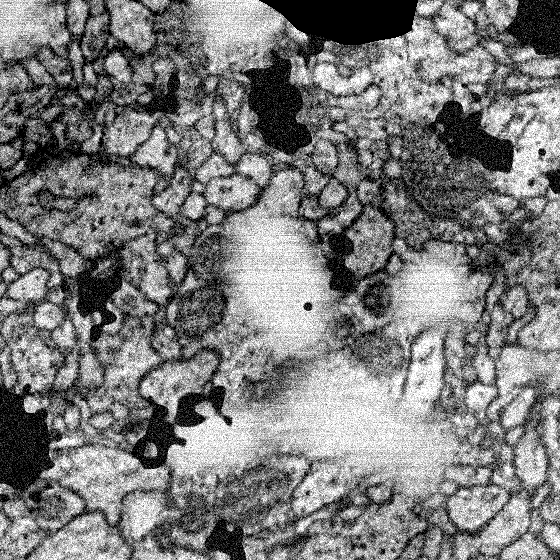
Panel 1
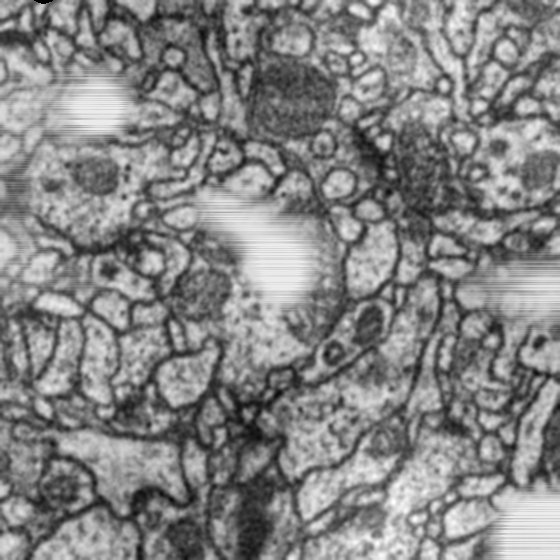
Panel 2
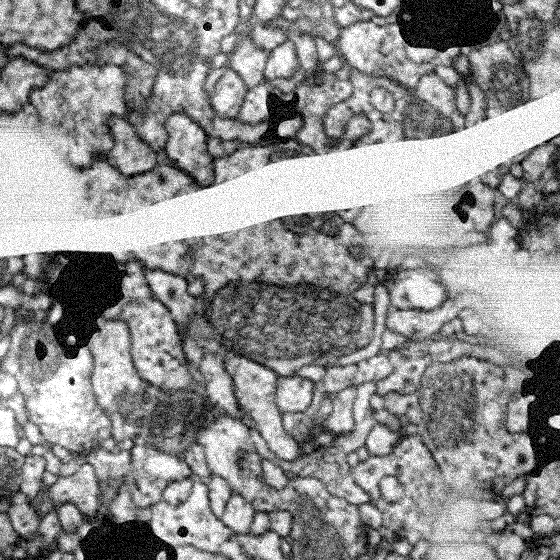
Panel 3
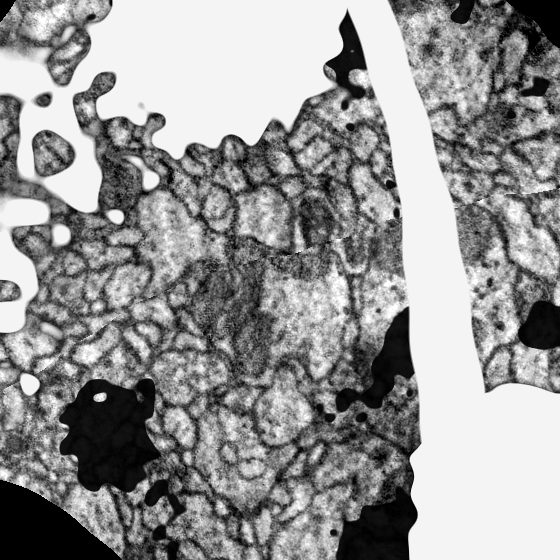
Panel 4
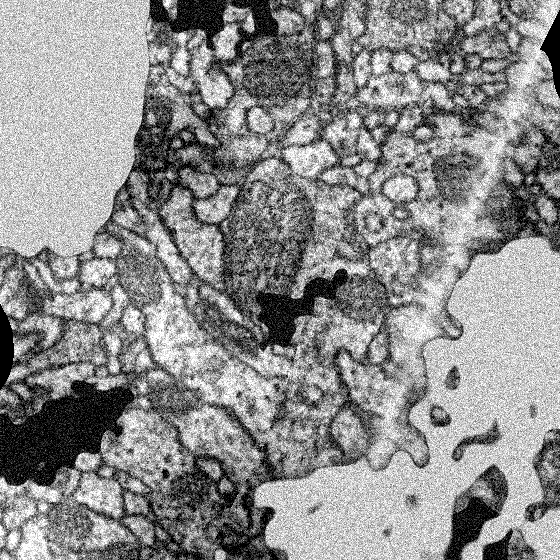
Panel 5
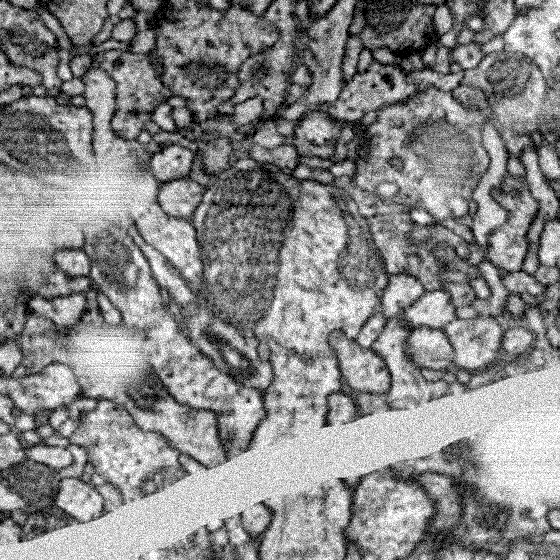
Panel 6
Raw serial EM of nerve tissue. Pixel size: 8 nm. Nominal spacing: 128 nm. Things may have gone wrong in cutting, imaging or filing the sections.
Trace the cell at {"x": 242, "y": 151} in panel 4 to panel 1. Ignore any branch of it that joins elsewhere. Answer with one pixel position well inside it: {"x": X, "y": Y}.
{"x": 392, "y": 170}

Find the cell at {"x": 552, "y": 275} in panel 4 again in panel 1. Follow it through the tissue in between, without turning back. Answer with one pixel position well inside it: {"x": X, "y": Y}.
{"x": 425, "y": 379}

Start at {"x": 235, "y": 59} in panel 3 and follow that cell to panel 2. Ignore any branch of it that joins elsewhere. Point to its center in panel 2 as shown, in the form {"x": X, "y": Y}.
{"x": 62, "y": 376}

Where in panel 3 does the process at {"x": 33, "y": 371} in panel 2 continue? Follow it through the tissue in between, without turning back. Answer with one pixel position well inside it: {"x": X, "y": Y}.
{"x": 268, "y": 5}

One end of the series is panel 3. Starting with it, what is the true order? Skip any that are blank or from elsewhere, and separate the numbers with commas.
3, 6, 5, 2, 1, 4

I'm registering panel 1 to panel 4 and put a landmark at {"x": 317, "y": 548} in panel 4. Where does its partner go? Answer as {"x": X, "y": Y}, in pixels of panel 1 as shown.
{"x": 80, "y": 486}

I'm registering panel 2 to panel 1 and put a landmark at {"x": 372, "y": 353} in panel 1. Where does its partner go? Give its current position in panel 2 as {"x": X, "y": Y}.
{"x": 367, "y": 367}

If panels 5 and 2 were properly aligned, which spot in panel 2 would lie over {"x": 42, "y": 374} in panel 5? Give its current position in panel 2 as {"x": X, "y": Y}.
{"x": 530, "y": 399}

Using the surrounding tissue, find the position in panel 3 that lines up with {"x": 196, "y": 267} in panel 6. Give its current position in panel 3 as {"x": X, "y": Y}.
{"x": 246, "y": 362}

